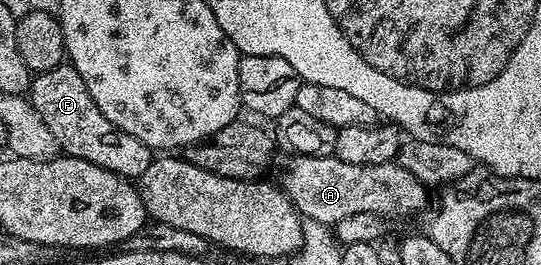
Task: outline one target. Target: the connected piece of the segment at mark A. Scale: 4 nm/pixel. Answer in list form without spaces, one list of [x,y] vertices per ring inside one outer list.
[[[294,156],[290,161],[293,162],[279,180],[280,188],[302,218],[326,226],[356,213],[376,213],[382,219],[409,217],[429,201],[424,182],[411,175],[411,171],[404,169],[396,160],[378,165],[356,165],[343,163],[335,156]]]

